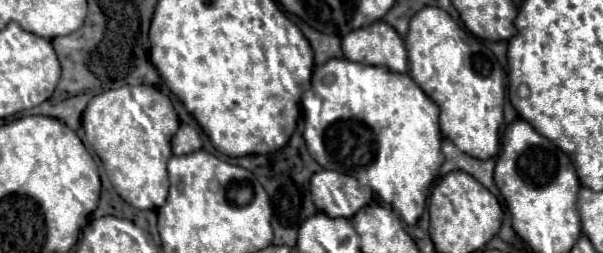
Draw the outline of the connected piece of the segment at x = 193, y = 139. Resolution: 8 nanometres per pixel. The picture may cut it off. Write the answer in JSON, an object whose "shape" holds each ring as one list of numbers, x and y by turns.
{"shape":[[180,125,178,133,172,139,174,155,186,155,186,153,192,153,192,151,198,151,200,147,202,147,202,141,200,141,198,131,190,125]]}

